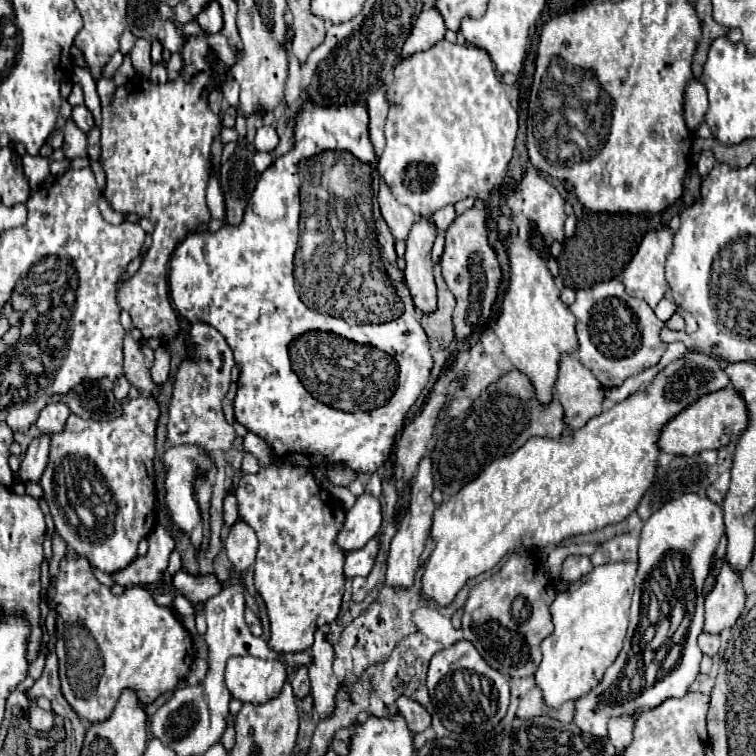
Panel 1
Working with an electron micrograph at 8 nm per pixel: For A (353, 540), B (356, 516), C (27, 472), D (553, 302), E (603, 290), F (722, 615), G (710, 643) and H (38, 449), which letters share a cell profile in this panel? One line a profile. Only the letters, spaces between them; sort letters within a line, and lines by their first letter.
A B
C H
D
E
F
G

